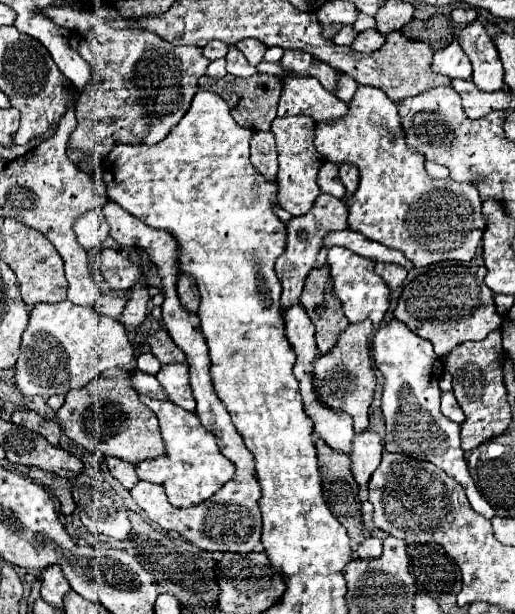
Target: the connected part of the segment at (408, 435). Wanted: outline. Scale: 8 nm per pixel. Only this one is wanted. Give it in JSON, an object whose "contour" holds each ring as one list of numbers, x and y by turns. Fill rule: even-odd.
{"contour":[[390,320,384,324,372,338,372,352,378,370,384,374,384,394,382,394,382,412,386,418,386,450,410,454,418,460,432,462,442,468,446,474,462,482,466,488,472,508,484,518,494,516,494,508,480,496,476,484,468,472,464,452,460,448,460,426,450,422,440,412,440,388,438,378,442,376,442,360,434,354,432,344,400,320]]}

